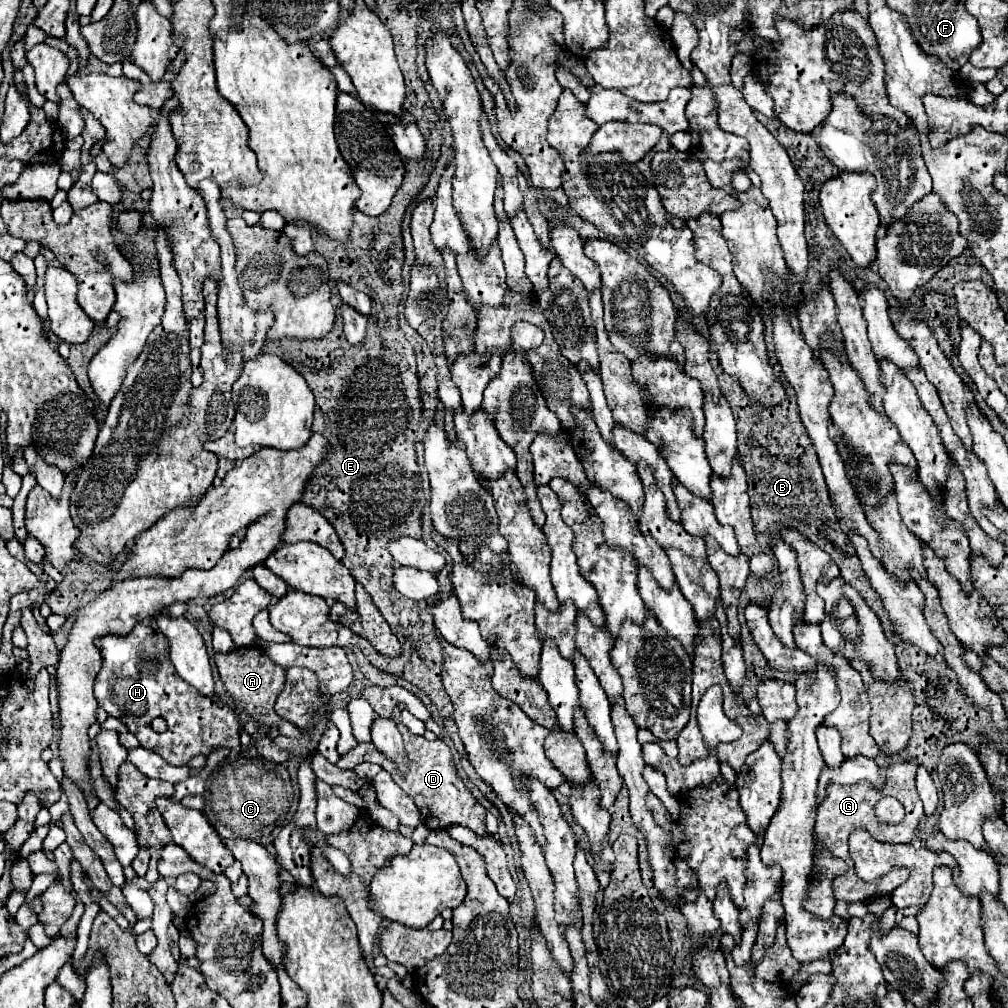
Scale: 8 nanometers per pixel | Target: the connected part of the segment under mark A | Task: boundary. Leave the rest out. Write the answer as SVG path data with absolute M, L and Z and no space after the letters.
M253 644L247 648L235 648L227 654L215 652L215 664L219 668L219 674L221 674L221 680L227 688L227 692L233 696L237 706L243 708L255 722L267 724L267 726L277 726L279 734L289 736L289 738L301 738L303 736L299 728L295 728L287 720L279 718L273 710L273 704L275 704L275 700L281 694L283 684L285 684L285 670L269 660L269 656L265 654L265 648L259 648Z

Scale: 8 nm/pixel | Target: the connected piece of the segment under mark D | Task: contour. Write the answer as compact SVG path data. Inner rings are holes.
M399 724L399 732L403 736L405 752L409 758L409 770L405 774L403 772L399 774L397 766L391 760L387 760L371 742L359 744L353 750L349 750L345 756L341 756L337 766L341 770L347 770L347 768L353 770L361 762L379 764L385 772L391 774L391 778L397 782L397 786L403 788L403 792L415 800L415 804L421 812L421 820L429 830L445 830L449 826L465 826L465 828L473 830L477 836L483 836L485 834L485 808L479 806L479 802L473 798L473 794L465 788L463 780L457 776L453 754L449 750L449 746L443 740L429 742L423 736L411 734L405 724Z

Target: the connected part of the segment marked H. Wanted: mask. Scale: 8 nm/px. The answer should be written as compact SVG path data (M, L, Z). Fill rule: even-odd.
M139 622L129 634L103 636L97 638L95 644L103 658L103 668L95 678L95 698L109 716L119 718L129 728L129 732L139 738L143 748L157 752L171 766L185 766L193 756L197 754L207 756L217 746L229 746L231 750L239 750L239 730L241 730L239 714L231 706L227 706L219 696L203 696L193 686L183 682L183 678L177 676L169 660L169 642L153 624ZM155 718L163 718L167 722L165 732L155 732L151 728L151 722Z

